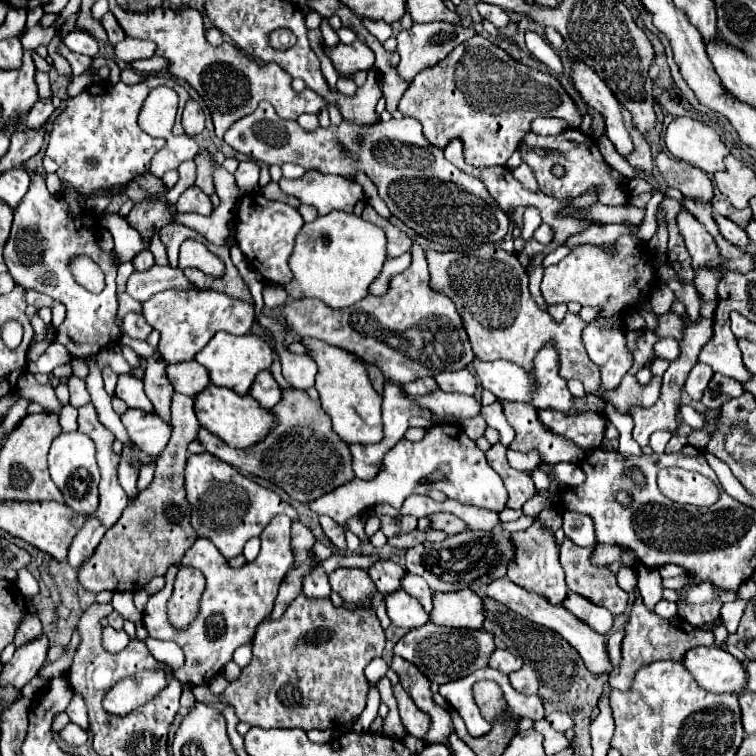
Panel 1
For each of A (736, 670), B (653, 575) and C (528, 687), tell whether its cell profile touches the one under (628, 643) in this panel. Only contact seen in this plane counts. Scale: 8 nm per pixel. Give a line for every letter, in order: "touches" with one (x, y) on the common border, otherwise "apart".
A: touches (695, 646)
B: touches (642, 600)
C: apart

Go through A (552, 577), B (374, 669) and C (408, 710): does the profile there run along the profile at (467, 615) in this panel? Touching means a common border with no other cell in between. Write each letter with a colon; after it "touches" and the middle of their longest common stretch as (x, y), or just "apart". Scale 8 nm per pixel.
A: apart
B: apart
C: apart

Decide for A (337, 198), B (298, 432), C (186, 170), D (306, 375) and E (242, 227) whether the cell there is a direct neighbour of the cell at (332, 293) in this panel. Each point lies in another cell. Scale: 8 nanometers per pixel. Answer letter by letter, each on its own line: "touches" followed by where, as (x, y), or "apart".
A: touches (335, 210)
B: apart
C: apart
D: apart
E: touches (291, 254)

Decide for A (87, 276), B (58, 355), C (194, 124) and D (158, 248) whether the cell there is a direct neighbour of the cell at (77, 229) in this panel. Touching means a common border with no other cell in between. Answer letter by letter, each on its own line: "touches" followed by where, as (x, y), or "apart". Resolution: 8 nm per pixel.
A: touches (78, 282)
B: touches (65, 348)
C: apart
D: apart

